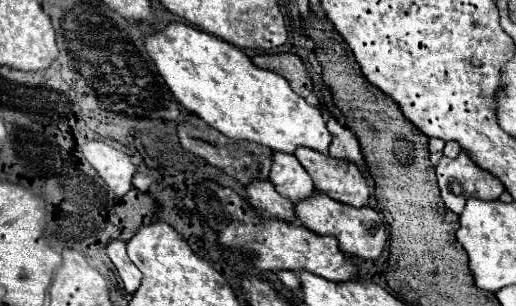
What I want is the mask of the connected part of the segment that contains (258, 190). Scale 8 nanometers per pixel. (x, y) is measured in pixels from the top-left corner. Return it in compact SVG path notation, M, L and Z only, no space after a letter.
M251 180L247 186L247 200L263 212L269 212L273 218L279 220L287 220L291 222L295 218L295 210L293 210L293 202L283 198L271 184L271 180Z

